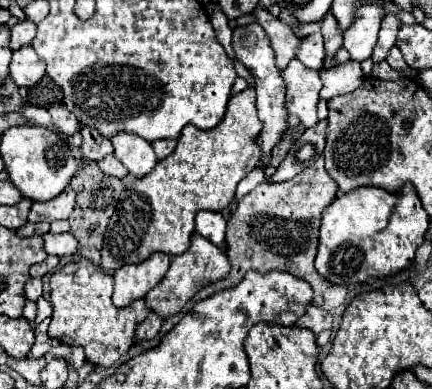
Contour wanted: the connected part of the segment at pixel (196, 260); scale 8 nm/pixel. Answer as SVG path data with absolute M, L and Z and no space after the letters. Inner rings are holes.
M194 233L190 249L182 255L172 257L168 273L164 275L164 279L156 287L152 287L148 291L144 301L158 317L166 319L166 317L178 313L202 287L206 287L218 279L224 279L228 275L228 271L230 271L230 263L226 259L226 253L220 247L212 245L208 239L204 239L202 235Z

